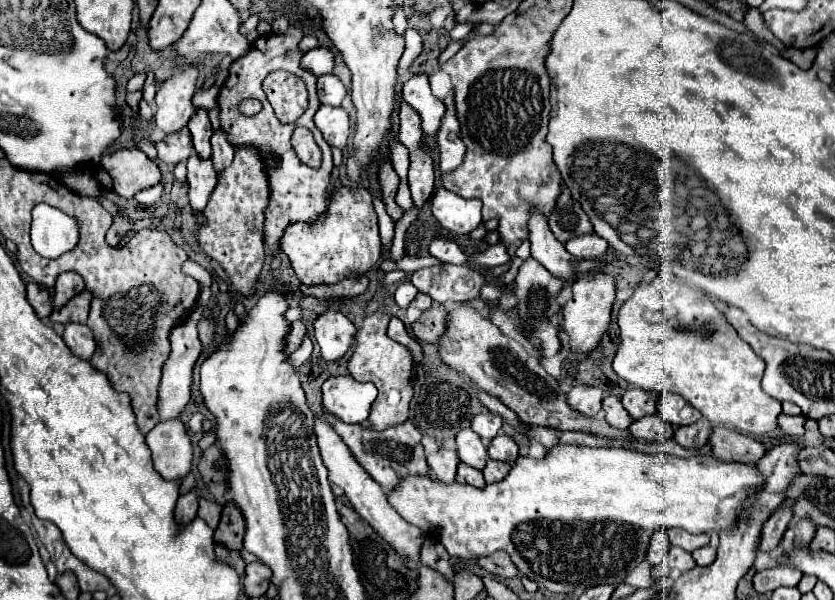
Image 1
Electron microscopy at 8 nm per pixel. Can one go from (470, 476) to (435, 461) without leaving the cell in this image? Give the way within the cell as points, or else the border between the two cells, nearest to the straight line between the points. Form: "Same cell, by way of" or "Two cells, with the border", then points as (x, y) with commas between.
Two cells, with the border (455, 481), (458, 465), (460, 463)

